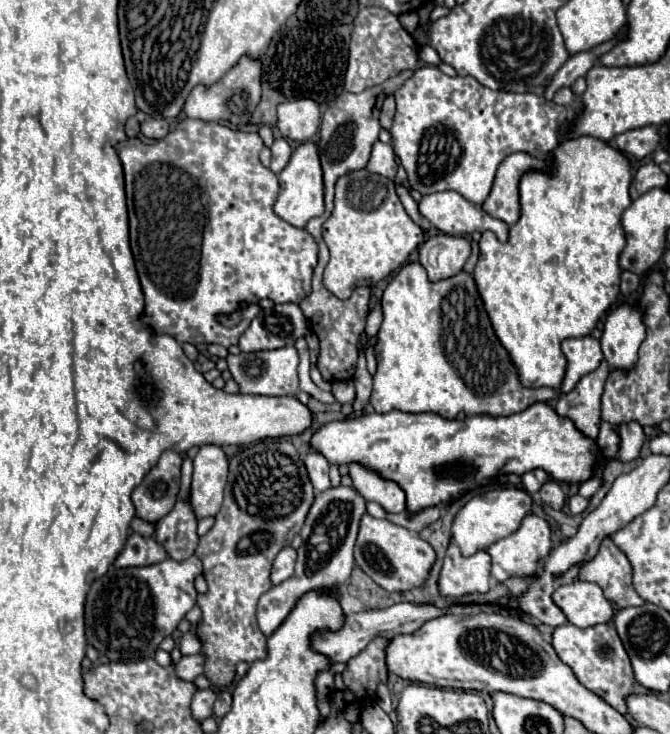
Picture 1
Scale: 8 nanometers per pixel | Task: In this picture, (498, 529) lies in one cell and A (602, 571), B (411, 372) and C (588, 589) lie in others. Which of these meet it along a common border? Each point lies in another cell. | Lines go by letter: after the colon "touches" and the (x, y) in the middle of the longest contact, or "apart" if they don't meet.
A: apart
B: apart
C: apart

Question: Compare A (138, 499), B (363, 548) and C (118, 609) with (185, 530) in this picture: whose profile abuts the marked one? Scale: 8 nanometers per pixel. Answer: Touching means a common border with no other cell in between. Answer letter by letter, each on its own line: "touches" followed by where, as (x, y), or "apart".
A: touches (178, 492)
B: apart
C: touches (180, 561)

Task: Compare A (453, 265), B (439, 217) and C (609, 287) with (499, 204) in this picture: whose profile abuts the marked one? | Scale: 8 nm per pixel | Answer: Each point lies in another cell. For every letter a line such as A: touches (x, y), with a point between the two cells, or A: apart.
A: apart
B: touches (492, 216)
C: touches (519, 193)

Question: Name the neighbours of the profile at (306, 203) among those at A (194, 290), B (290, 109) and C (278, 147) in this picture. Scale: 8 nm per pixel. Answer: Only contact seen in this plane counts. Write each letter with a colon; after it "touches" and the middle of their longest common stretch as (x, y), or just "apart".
A: touches (279, 215)
B: touches (303, 141)
C: touches (288, 160)

